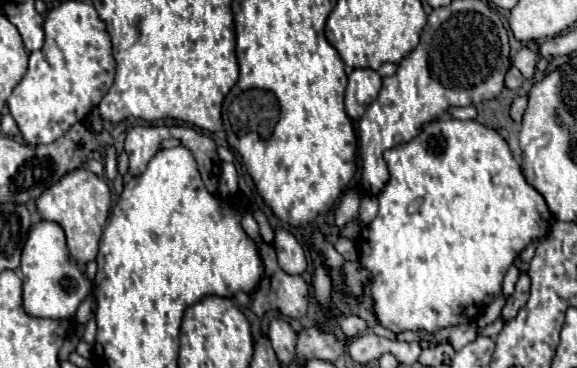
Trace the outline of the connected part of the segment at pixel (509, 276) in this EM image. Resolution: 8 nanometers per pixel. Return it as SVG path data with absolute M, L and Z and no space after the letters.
M510 266L508 272L506 272L506 276L504 276L504 284L502 284L502 294L504 294L504 296L510 296L510 294L514 292L514 286L516 286L518 276L520 276L518 268L516 268L516 266Z

